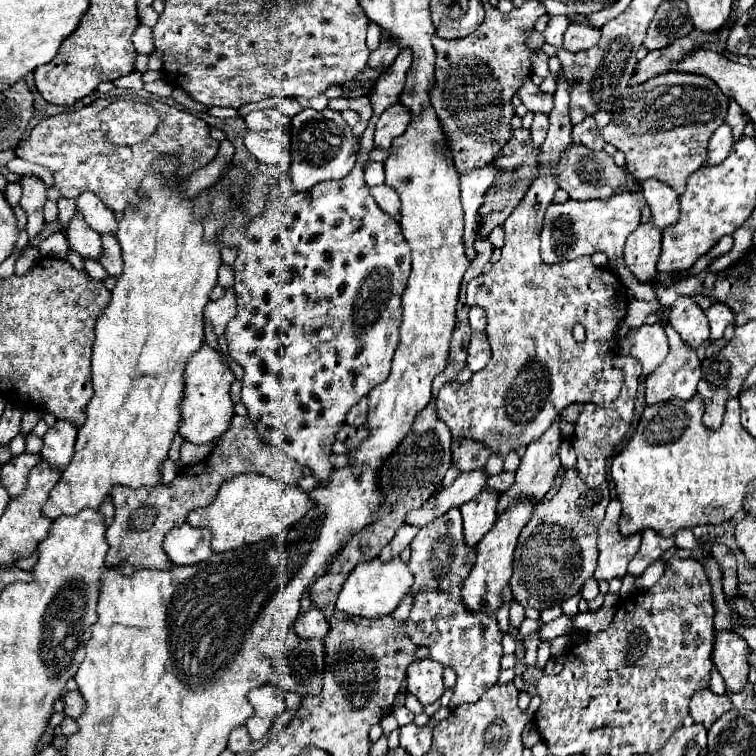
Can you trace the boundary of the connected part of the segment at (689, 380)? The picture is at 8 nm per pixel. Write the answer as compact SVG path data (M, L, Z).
M669 324L666 326L666 336L669 353L644 382L647 405L670 398L688 400L694 396L700 380L700 360L696 350L688 348Z

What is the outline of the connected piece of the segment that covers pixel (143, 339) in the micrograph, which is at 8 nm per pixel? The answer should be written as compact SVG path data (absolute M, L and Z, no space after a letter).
M158 156L152 172L142 180L142 194L148 200L138 210L128 208L118 224L118 242L122 246L124 272L112 292L112 302L104 316L96 322L96 342L92 354L92 386L94 396L86 408L86 422L78 430L76 452L60 482L50 492L42 514L56 520L62 514L78 514L84 508L98 510L110 498L112 486L158 486L162 480L162 462L168 458L170 444L178 432L180 400L184 398L184 364L204 342L204 306L208 294L216 286L220 268L220 246L202 240L202 224L194 222L192 200L182 196L178 186L170 188L166 182L176 174L178 160L174 156Z

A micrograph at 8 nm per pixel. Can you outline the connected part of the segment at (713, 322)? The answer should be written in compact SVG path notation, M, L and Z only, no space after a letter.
M712 304L708 310L706 310L706 316L708 316L708 322L710 322L710 340L720 340L722 334L724 334L724 328L734 324L734 316L732 316L732 310L726 306L726 304Z

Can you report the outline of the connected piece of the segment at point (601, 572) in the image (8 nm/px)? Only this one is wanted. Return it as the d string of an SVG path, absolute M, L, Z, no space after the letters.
M612 500L606 510L606 518L600 524L598 534L598 568L594 572L594 580L614 580L626 576L628 562L636 556L640 548L640 534L634 536L622 536L618 532L618 518L620 518L622 506L620 500Z

